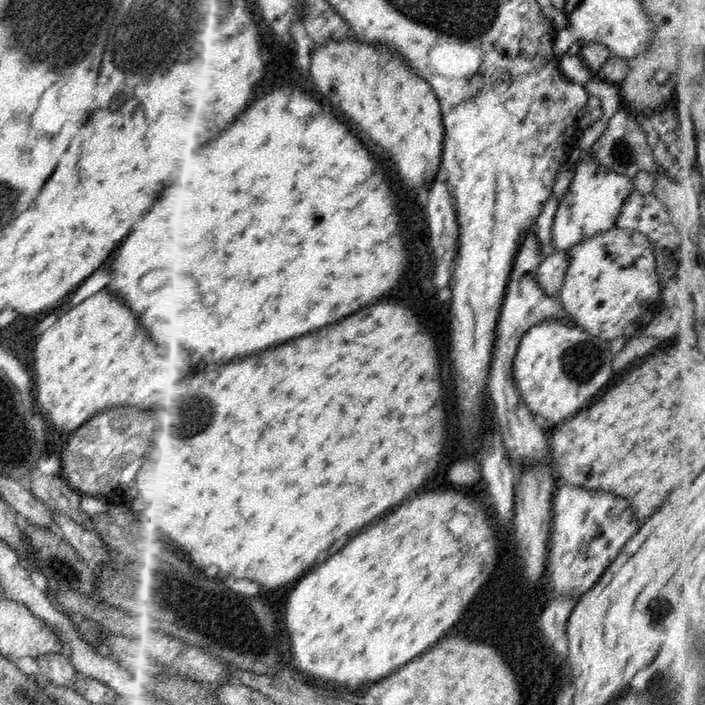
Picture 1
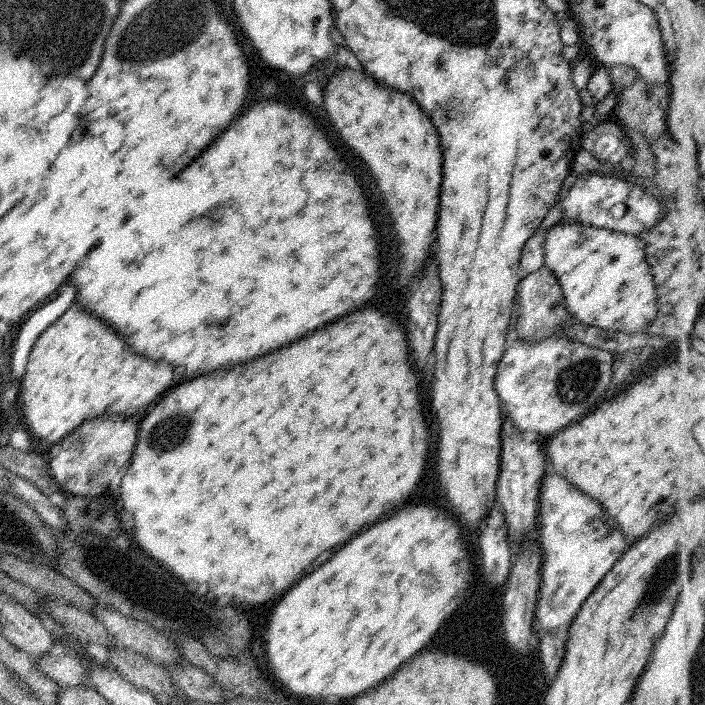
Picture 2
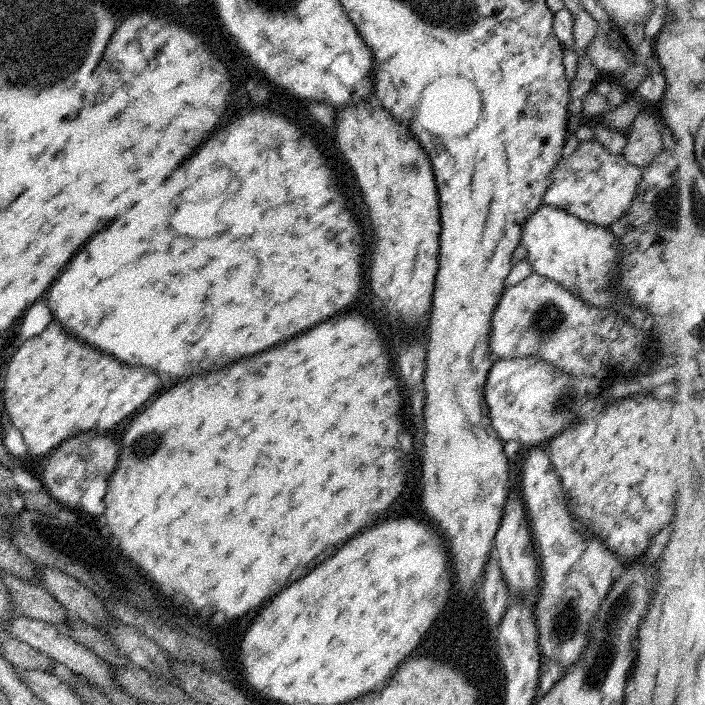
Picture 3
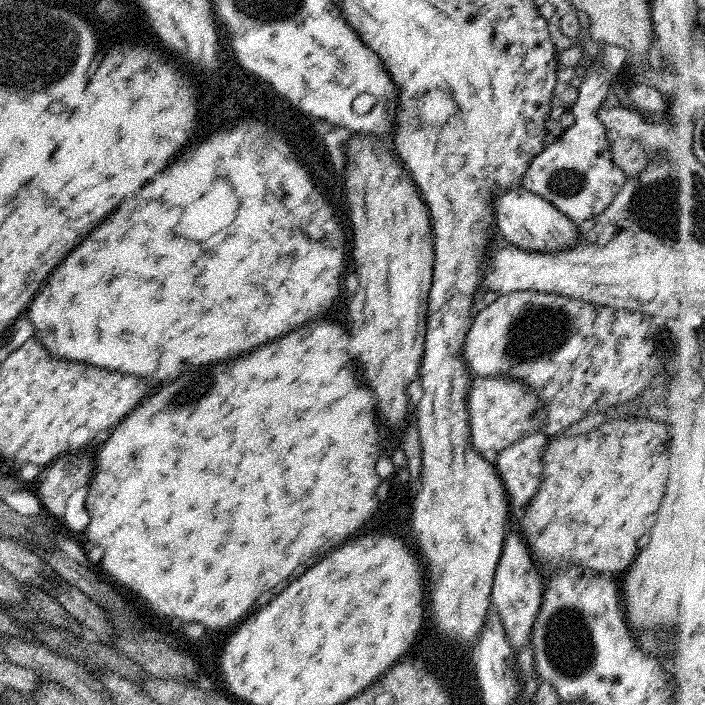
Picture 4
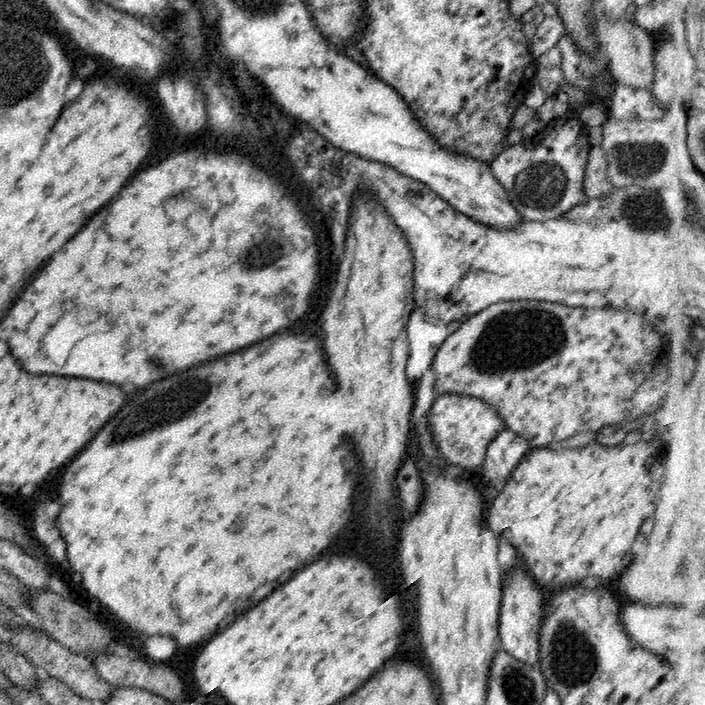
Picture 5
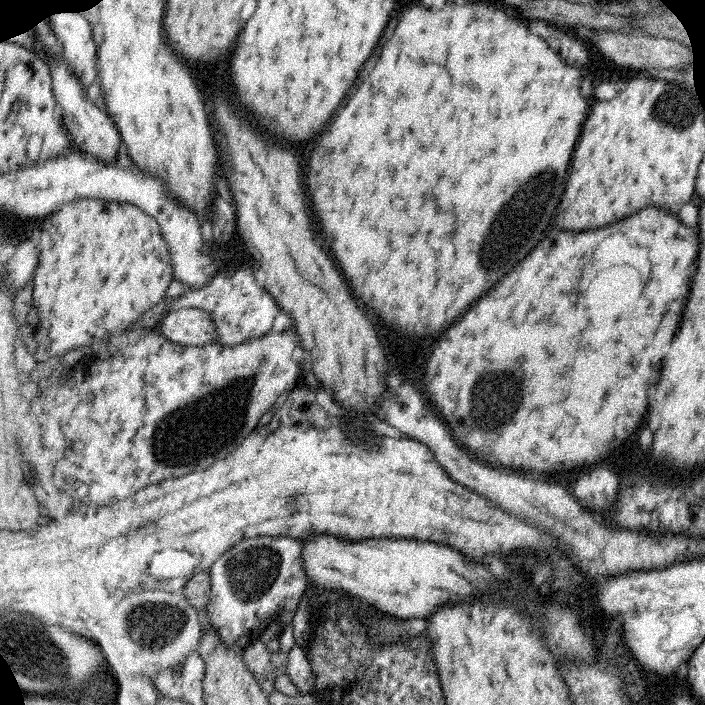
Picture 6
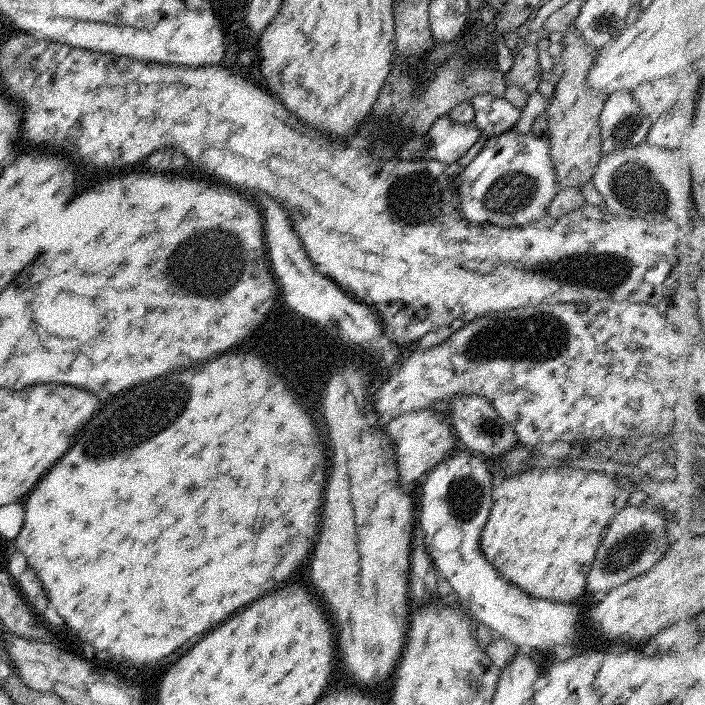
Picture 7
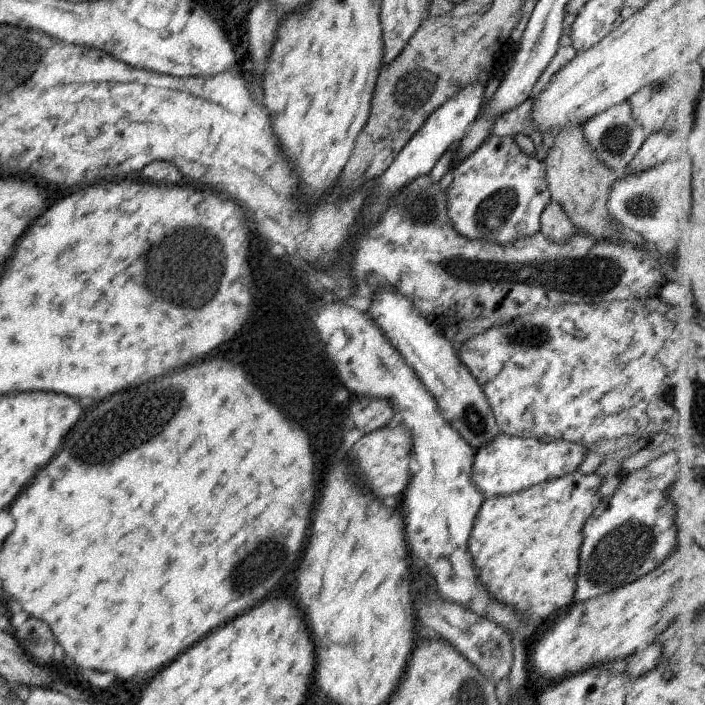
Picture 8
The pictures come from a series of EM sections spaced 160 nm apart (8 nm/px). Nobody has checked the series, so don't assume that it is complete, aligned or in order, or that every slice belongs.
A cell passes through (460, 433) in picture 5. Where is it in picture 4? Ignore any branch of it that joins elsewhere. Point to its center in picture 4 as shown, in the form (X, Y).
(502, 411)

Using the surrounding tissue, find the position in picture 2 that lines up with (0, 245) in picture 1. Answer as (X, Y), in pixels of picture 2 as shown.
(0, 240)

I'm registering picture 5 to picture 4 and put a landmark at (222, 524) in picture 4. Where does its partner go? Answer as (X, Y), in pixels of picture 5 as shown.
(215, 527)

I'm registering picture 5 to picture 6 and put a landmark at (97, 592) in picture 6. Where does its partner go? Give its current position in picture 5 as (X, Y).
(671, 227)

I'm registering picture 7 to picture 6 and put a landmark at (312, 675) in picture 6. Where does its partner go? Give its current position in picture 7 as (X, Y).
(509, 67)

